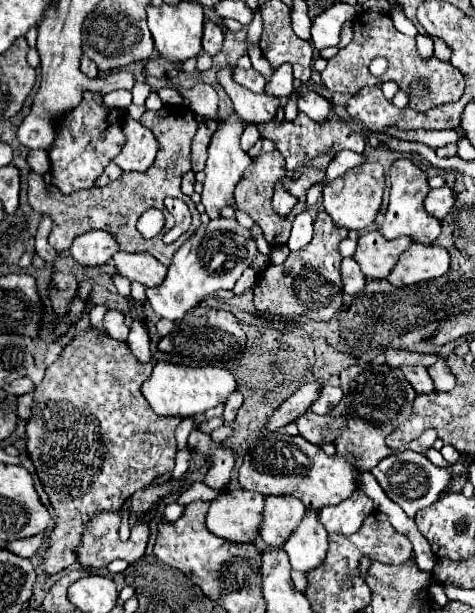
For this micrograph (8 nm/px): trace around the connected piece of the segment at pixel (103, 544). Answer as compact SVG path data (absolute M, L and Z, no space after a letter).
M109 510L109 512L99 512L99 514L93 514L85 526L85 532L81 536L81 542L79 546L75 548L75 554L77 554L77 562L81 566L87 566L87 568L103 568L107 566L109 562L113 562L115 558L121 558L121 560L127 560L129 564L135 564L143 552L145 552L145 546L147 546L147 540L149 540L149 526L147 524L139 524L135 522L131 526L131 538L127 542L121 542L119 540L119 520L121 520L121 512L115 512L115 510Z

